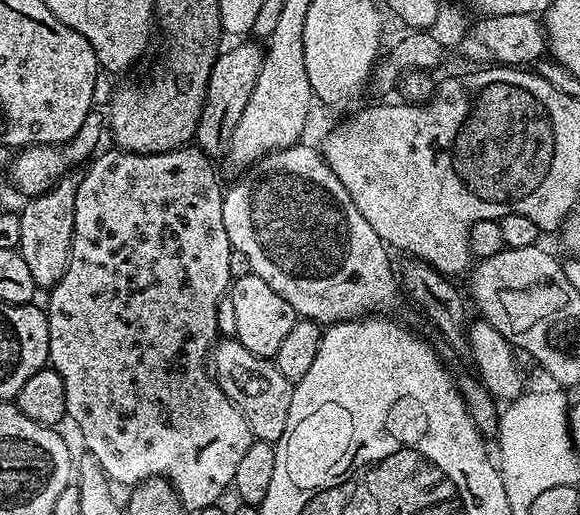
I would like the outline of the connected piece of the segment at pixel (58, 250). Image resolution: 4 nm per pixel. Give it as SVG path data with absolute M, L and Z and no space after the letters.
M62 177L43 194L32 197L19 214L21 240L17 249L21 260L25 260L29 267L36 287L52 288L65 275L73 240L73 212L77 208L78 186L78 177Z

